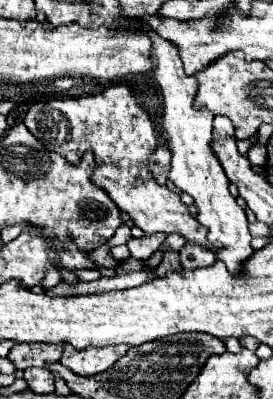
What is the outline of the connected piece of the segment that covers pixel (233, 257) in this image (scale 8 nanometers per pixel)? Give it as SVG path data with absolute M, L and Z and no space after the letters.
M150 32L152 38L152 76L160 86L160 92L164 96L164 116L162 116L162 130L166 138L166 146L172 152L172 168L168 178L182 190L188 192L194 198L194 206L198 208L196 220L208 228L208 242L220 244L216 258L222 260L230 274L242 272L242 264L254 254L250 246L250 232L248 232L248 220L244 210L236 204L232 194L228 192L230 180L226 178L218 158L210 150L212 140L212 114L204 110L196 110L192 106L198 80L194 76L188 76L182 68L182 60L178 56L178 48L164 40L162 36Z

